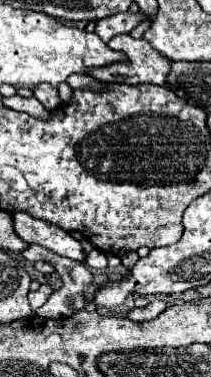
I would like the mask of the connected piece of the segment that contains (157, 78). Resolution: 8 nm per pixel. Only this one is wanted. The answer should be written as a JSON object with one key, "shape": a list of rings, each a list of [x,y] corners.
{"shape":[[[115,35],[107,45],[115,51],[125,53],[127,61],[111,63],[109,67],[89,69],[89,75],[93,75],[95,79],[99,81],[119,79],[129,85],[139,85],[139,83],[163,85],[165,83],[171,61],[159,55],[151,47],[151,43],[147,43],[145,39],[133,39],[131,35]]]}

